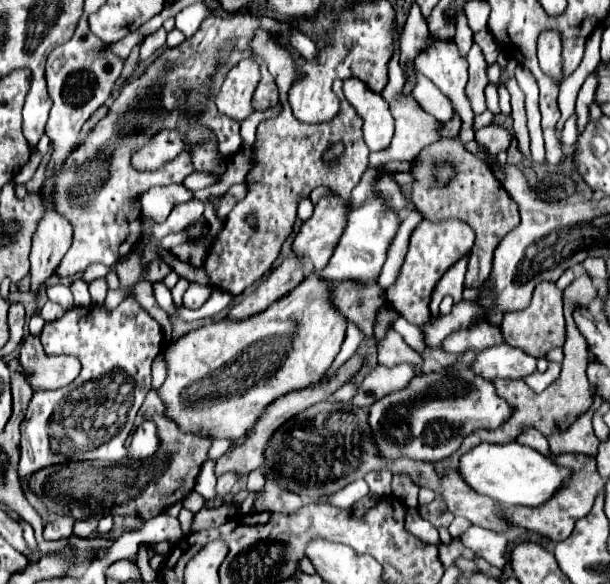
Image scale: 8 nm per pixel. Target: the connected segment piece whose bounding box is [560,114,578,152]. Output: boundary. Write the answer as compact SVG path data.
M572 114L570 118L568 118L568 122L564 124L564 130L562 130L562 144L564 144L564 150L566 152L570 152L570 148L574 146L574 142L576 142L576 138L578 138L578 132L576 132L576 116Z

